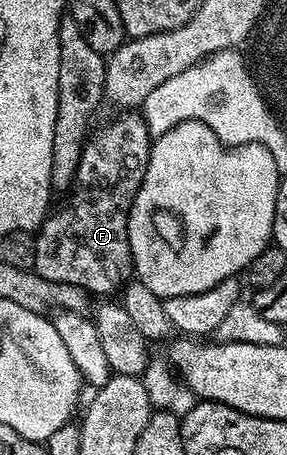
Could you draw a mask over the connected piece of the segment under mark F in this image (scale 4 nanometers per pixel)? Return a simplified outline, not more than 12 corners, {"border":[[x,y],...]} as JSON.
{"border":[[127,109],[83,144],[34,271],[92,296],[132,278],[127,228],[153,142]]}

